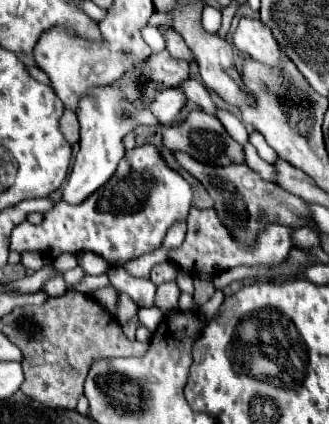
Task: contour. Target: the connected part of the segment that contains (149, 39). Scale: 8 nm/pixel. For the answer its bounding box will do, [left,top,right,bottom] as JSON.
[141,27,165,53]

